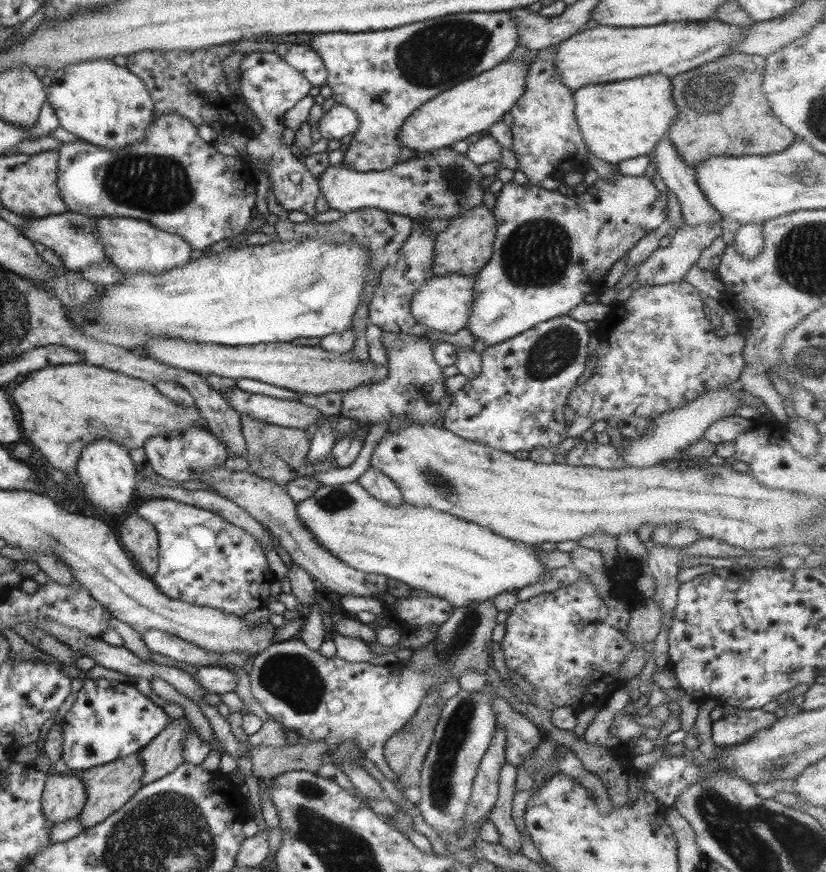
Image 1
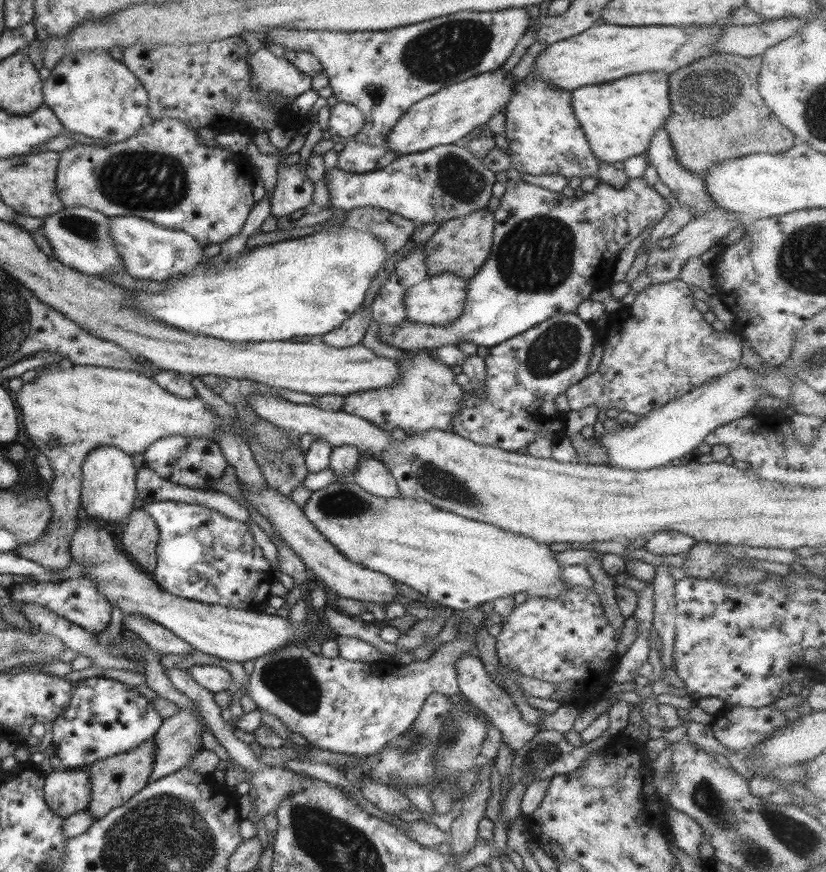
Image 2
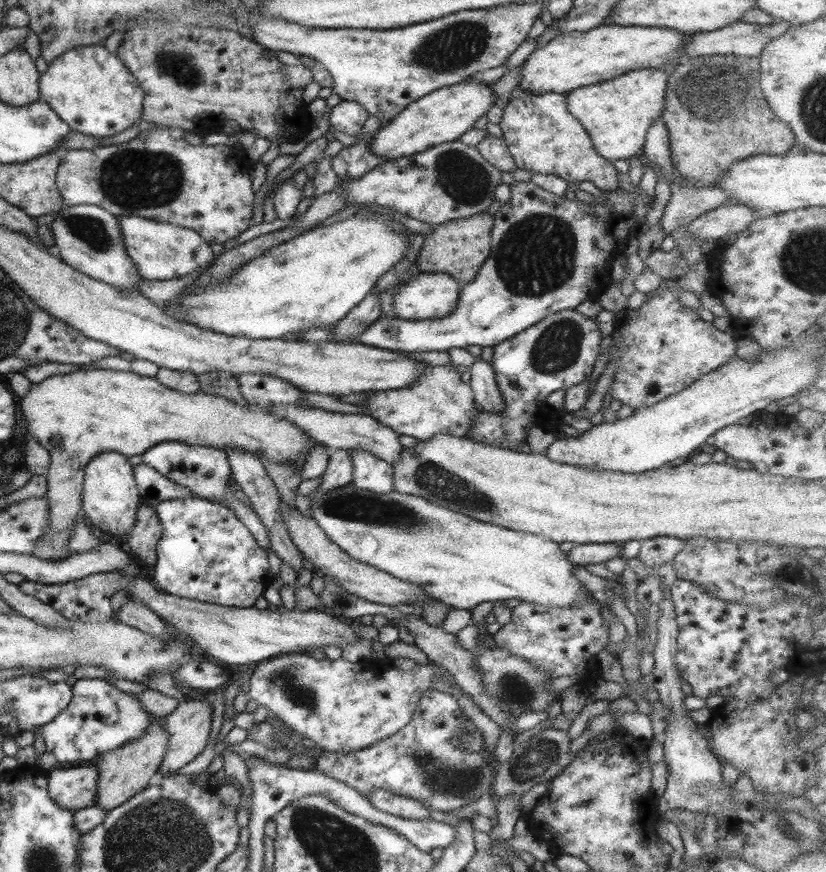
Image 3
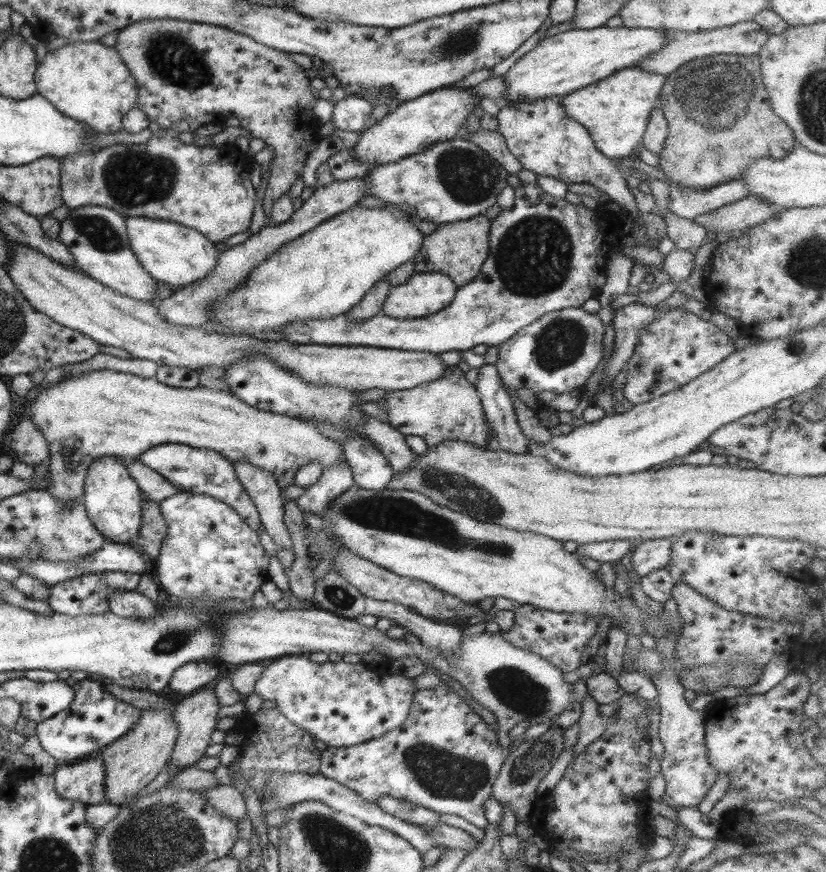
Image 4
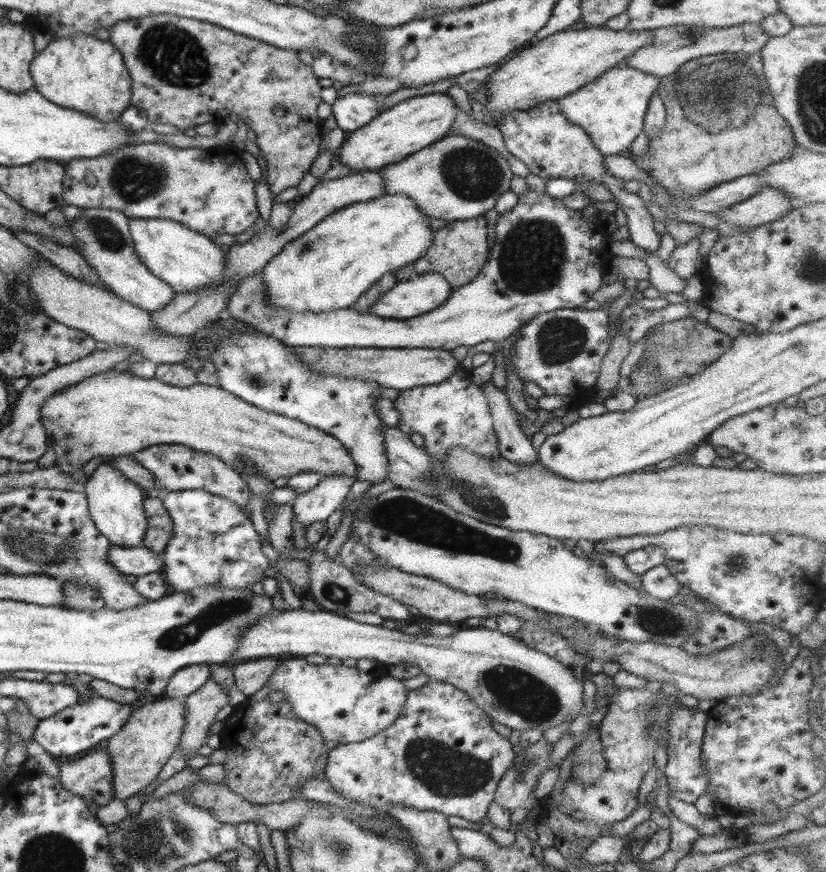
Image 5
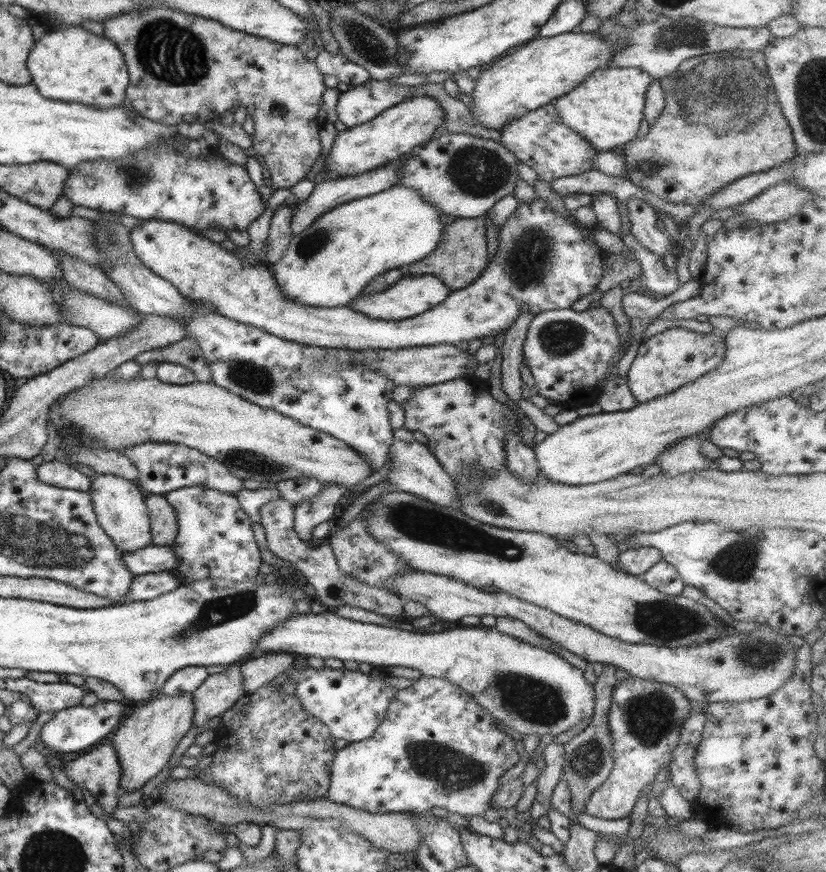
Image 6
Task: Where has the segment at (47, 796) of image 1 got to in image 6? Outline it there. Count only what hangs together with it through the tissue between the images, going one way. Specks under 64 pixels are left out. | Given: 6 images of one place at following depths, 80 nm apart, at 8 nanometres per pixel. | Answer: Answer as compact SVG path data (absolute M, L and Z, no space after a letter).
M110 741L95 746L76 760L65 762L62 771L75 786L94 796L97 804L110 816L120 794L120 767Z

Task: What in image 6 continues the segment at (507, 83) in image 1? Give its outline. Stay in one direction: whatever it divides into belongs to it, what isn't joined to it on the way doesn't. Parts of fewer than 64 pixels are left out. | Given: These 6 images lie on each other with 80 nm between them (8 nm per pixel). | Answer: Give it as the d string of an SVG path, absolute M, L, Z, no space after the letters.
M411 95L404 98L401 102L395 103L395 106L382 110L369 122L351 126L335 136L318 181L358 175L397 162L404 154L410 154L411 149L423 147L430 142L442 124L444 110L433 97Z

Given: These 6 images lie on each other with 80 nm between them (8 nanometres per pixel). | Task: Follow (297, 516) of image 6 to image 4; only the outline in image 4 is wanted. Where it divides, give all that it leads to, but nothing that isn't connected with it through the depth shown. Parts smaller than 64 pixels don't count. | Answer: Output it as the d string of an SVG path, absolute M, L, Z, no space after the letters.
M339 461L323 467L315 484L311 484L304 494L296 498L297 508L318 517L323 514L333 497L339 496L354 485L351 469L345 461Z

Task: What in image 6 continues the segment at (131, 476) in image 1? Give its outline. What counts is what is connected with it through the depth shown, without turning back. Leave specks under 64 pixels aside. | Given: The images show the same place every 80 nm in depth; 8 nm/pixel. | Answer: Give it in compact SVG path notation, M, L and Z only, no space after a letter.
M113 474L94 475L91 478L88 494L91 497L97 525L107 534L115 549L131 553L151 545L149 514L144 504L145 494L133 481Z

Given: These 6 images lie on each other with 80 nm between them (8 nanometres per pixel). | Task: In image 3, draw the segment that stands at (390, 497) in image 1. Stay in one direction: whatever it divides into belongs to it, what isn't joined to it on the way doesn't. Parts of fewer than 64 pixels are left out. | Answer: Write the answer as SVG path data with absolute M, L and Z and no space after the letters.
M348 450L352 462L351 485L376 494L393 491L392 466L365 450Z

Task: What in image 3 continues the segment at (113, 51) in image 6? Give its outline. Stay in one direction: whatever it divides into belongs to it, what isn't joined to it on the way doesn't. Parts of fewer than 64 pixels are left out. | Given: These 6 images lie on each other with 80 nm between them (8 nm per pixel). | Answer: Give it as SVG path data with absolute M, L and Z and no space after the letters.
M102 44L77 46L51 61L44 73L39 74L40 100L46 102L61 122L65 122L71 131L89 137L101 139L123 132L140 119L144 92L138 82L128 72L116 56L105 49Z

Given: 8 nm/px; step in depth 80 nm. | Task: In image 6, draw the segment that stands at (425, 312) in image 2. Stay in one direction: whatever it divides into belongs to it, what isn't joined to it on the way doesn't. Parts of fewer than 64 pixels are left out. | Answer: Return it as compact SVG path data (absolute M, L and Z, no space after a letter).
M408 276L402 277L398 282L395 282L393 286L387 287L387 290L354 298L347 307L367 315L367 318L383 319L384 321L391 319L392 321L396 321L411 318L429 310L432 306L443 302L443 299L450 291L451 290L448 289L441 280L435 278L435 276Z

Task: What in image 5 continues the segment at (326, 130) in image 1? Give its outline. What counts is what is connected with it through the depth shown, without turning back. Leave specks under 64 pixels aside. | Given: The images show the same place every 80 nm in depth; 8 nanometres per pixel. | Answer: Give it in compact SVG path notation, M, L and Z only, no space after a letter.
M348 93L343 97L337 97L333 104L330 104L331 114L338 128L349 134L365 126L379 114L378 108L383 98L377 99L369 93Z

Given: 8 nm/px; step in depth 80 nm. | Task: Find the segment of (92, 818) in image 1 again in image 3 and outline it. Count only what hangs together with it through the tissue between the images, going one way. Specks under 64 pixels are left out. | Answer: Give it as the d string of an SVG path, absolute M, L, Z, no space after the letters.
M154 718L150 727L139 738L95 758L94 769L97 773L95 806L107 812L123 804L156 779L167 744L167 735L162 726L162 718Z

